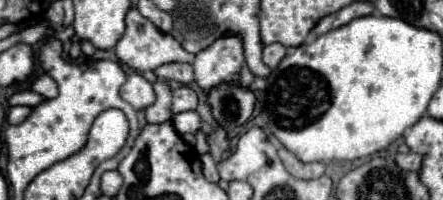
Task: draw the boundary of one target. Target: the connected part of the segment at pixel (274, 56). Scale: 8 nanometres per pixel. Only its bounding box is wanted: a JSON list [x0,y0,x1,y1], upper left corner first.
[263,43,287,67]

